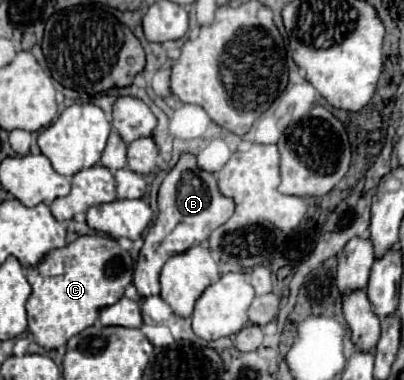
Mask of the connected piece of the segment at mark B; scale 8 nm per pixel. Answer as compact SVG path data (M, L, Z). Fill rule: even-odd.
M181 154L175 168L171 168L171 172L165 176L163 184L159 186L157 204L157 218L145 234L145 242L139 250L139 258L133 272L133 282L137 286L139 296L159 294L159 272L163 264L171 256L207 240L209 234L221 224L225 224L235 210L235 202L221 194L215 176L211 172L201 170L193 154Z

